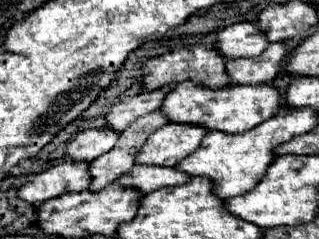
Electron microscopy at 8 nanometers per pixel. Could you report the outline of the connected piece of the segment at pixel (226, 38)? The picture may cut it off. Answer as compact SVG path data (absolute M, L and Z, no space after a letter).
M238 22L232 26L226 26L218 34L218 44L216 48L226 56L226 58L254 58L264 52L268 46L268 38L264 32L260 32L258 24L254 22Z

